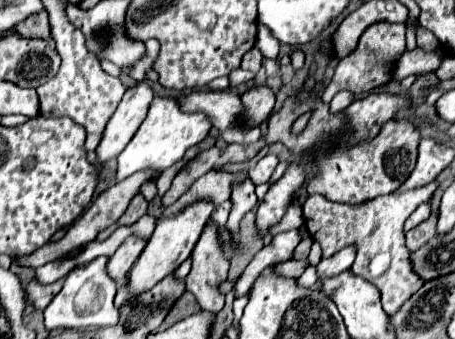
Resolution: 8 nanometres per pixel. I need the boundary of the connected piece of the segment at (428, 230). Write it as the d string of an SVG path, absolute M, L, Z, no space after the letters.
M431 214L429 220L421 222L419 226L415 226L413 230L409 230L407 236L407 248L413 252L417 248L421 248L423 242L427 242L429 238L433 238L437 234L437 214Z

